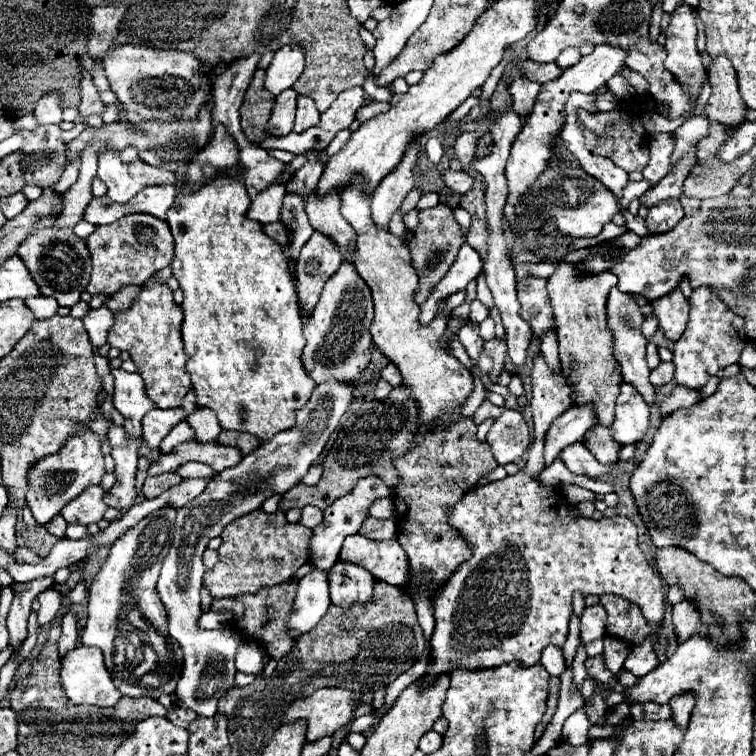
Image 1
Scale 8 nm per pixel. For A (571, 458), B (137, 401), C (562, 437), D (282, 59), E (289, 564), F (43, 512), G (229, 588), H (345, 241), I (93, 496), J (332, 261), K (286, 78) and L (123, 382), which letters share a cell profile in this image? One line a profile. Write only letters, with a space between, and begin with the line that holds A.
A
B L
C
D K
E G
F
H
I
J

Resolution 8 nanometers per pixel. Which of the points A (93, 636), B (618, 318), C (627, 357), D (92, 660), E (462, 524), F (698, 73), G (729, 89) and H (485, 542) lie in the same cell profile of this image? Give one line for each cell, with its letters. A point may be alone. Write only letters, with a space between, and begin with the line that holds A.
A
B C
D
E H
F
G

